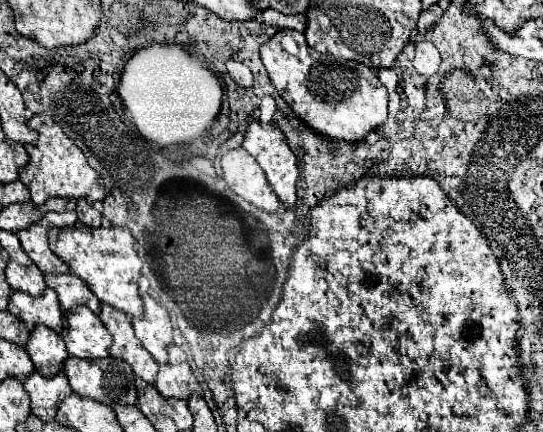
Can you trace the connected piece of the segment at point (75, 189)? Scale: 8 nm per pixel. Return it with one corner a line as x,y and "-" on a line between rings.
35,114
27,120
31,130
39,134
37,142
25,144
25,150
29,154
29,162
25,168
19,170
19,180
29,188
31,200
35,204
43,204
51,196
63,196
63,198
85,198
89,204
95,200
105,198
103,184
99,176
87,166
85,154
65,136
65,132
55,124
55,120
47,114

